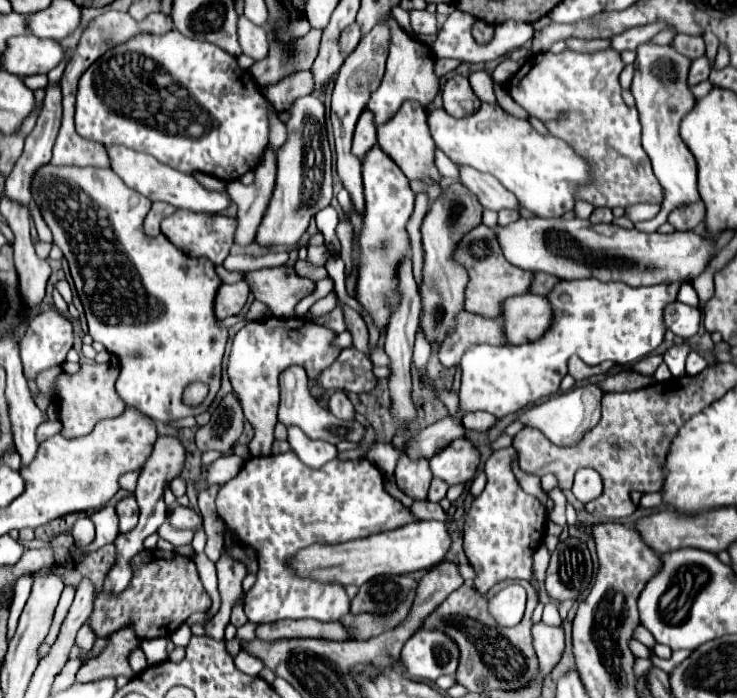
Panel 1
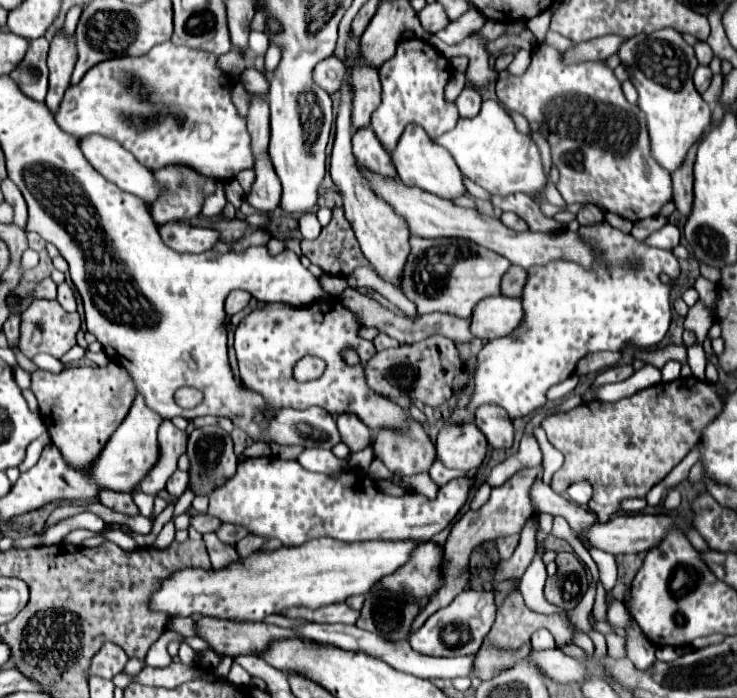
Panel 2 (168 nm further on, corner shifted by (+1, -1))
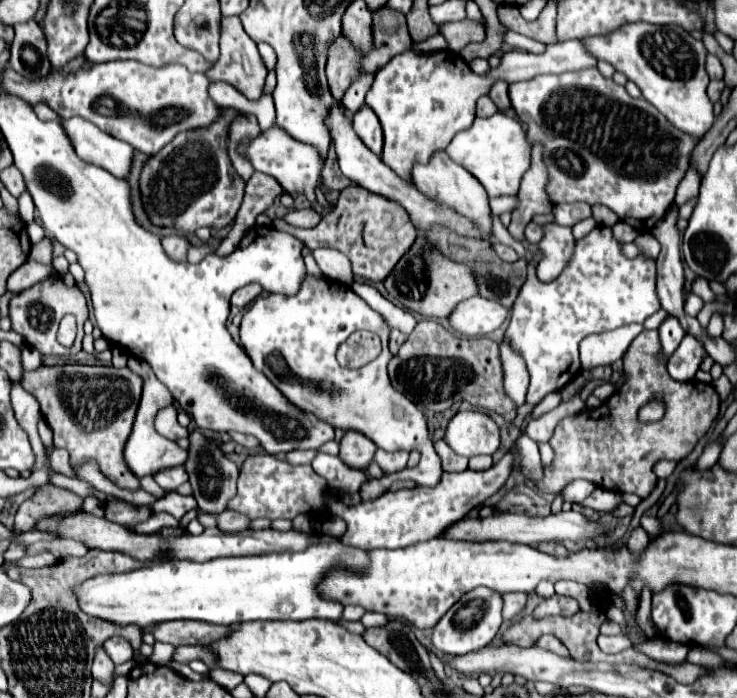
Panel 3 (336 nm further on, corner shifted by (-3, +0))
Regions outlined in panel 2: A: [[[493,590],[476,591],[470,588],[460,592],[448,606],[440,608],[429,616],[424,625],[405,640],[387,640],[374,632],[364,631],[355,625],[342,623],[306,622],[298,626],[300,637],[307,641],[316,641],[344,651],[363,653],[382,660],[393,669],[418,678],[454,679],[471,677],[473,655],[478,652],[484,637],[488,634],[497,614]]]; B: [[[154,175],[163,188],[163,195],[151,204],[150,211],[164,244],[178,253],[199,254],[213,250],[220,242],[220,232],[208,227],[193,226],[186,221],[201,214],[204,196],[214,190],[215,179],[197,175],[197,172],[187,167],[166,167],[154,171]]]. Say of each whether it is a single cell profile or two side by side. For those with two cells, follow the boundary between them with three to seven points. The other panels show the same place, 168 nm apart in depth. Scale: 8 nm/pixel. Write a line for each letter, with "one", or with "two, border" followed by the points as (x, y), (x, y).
A: two, border (408, 639), (409, 645), (420, 654), (440, 657), (472, 656)
B: two, border (185, 222), (183, 220), (168, 220), (158, 227)

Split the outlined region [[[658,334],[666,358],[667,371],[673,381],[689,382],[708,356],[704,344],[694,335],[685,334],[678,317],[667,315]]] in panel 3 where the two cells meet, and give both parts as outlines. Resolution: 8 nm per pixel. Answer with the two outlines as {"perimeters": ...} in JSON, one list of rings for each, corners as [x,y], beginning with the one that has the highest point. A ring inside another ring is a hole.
{"perimeters":[[[[667,315],[664,322],[659,325],[658,334],[663,350],[663,357],[668,358],[677,349],[684,338],[684,328],[681,327],[678,317]]],[[[684,334],[680,345],[666,358],[667,371],[673,381],[692,381],[707,356],[704,344],[697,337]]]]}

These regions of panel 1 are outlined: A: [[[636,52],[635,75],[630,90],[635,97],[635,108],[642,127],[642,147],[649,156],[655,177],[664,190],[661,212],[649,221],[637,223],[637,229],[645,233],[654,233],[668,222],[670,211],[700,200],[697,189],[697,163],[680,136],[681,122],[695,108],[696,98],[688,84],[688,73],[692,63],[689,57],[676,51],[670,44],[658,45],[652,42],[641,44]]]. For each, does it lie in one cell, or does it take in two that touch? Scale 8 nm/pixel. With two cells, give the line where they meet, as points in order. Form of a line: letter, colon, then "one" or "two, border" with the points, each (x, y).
A: one

